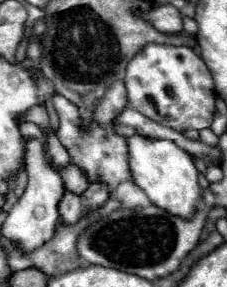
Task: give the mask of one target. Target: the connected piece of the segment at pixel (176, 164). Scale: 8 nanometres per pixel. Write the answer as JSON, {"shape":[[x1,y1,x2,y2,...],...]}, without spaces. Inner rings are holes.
{"shape":[[131,136,129,144,129,166,133,172,135,184,149,196,149,200,159,206,161,210,179,216,183,220,191,220,197,212,197,204,201,202,201,186,199,186,199,172,195,168,193,158,175,146,175,142,167,140,151,140]]}

